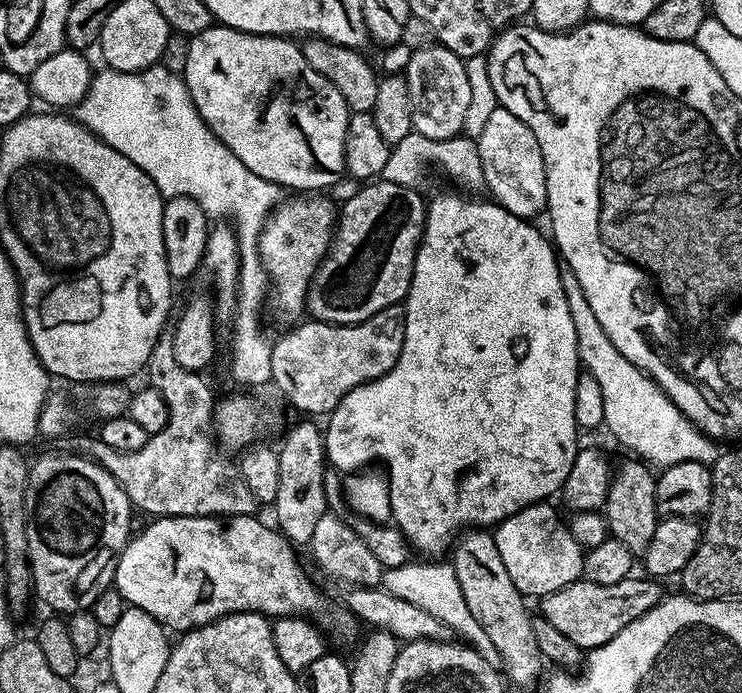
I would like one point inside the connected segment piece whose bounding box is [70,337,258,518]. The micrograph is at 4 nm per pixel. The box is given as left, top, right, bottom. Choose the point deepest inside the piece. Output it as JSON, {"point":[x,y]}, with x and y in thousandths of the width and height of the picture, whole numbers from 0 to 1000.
{"point":[245,680]}

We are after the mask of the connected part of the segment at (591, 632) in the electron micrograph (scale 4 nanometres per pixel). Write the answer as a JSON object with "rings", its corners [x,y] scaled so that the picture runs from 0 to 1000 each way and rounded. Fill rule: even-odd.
{"rings":[[[879,834],[857,837],[830,837],[827,846],[811,846],[809,838],[795,840],[790,835],[775,837],[768,846],[757,846],[757,851],[747,851],[740,860],[726,867],[726,882],[768,926],[774,926],[783,938],[796,938],[822,926],[833,909],[849,903],[854,892],[865,892],[881,874],[895,864],[896,850],[888,848]]]}

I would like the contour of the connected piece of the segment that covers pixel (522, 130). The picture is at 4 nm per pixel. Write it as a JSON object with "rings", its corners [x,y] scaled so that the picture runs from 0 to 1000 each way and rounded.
{"rings":[[[668,153],[652,173],[647,185],[647,198],[639,202],[639,218],[644,227],[644,244],[658,264],[662,287],[675,294],[687,309],[708,315],[722,315],[739,299],[736,280],[736,240],[730,228],[730,216],[725,211],[725,199],[720,199],[720,188],[704,176],[704,170],[693,170],[687,159]]]}

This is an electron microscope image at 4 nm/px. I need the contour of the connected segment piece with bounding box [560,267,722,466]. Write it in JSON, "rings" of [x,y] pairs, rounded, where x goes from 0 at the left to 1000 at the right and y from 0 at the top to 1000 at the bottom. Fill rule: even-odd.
{"rings":[[[761,385],[755,394],[755,405],[768,442],[768,459],[774,459],[776,498],[786,530],[791,541],[806,545],[806,557],[811,557],[811,580],[817,580],[813,616],[821,618],[826,632],[852,651],[848,654],[879,672],[914,667],[964,670],[973,651],[972,642],[941,622],[869,537],[833,511],[827,494],[817,488],[817,476],[806,470],[806,459],[801,459],[801,447],[795,447],[795,436],[790,436],[790,424],[784,424],[779,401],[774,401],[774,390]]]}

